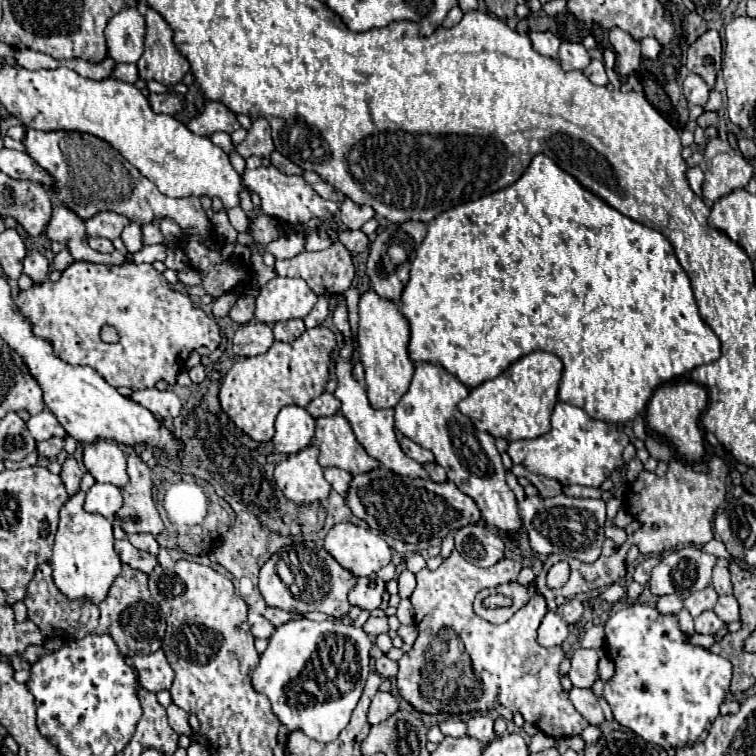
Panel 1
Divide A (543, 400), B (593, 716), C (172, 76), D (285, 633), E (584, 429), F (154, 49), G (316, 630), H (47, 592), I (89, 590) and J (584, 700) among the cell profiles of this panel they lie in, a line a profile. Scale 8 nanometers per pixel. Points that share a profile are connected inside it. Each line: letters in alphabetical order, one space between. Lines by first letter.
A
B J
C F
D G
E
H
I

